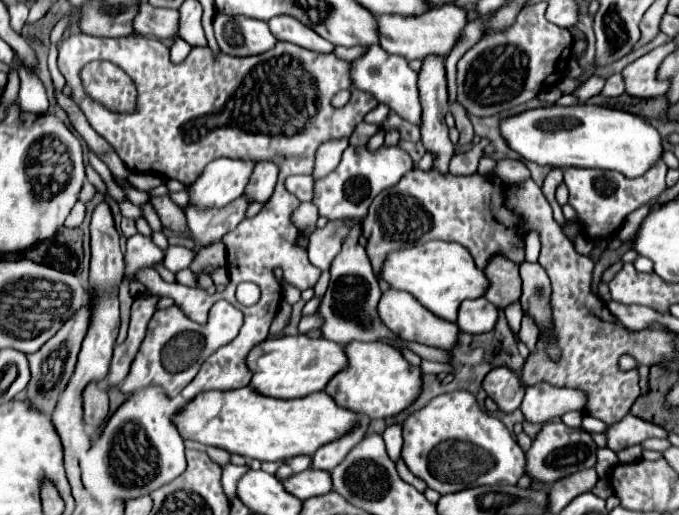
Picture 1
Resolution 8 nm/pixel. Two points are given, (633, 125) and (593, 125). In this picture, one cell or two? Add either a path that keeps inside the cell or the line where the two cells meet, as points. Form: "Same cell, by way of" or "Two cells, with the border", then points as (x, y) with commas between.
Same cell, by way of (627, 131)

